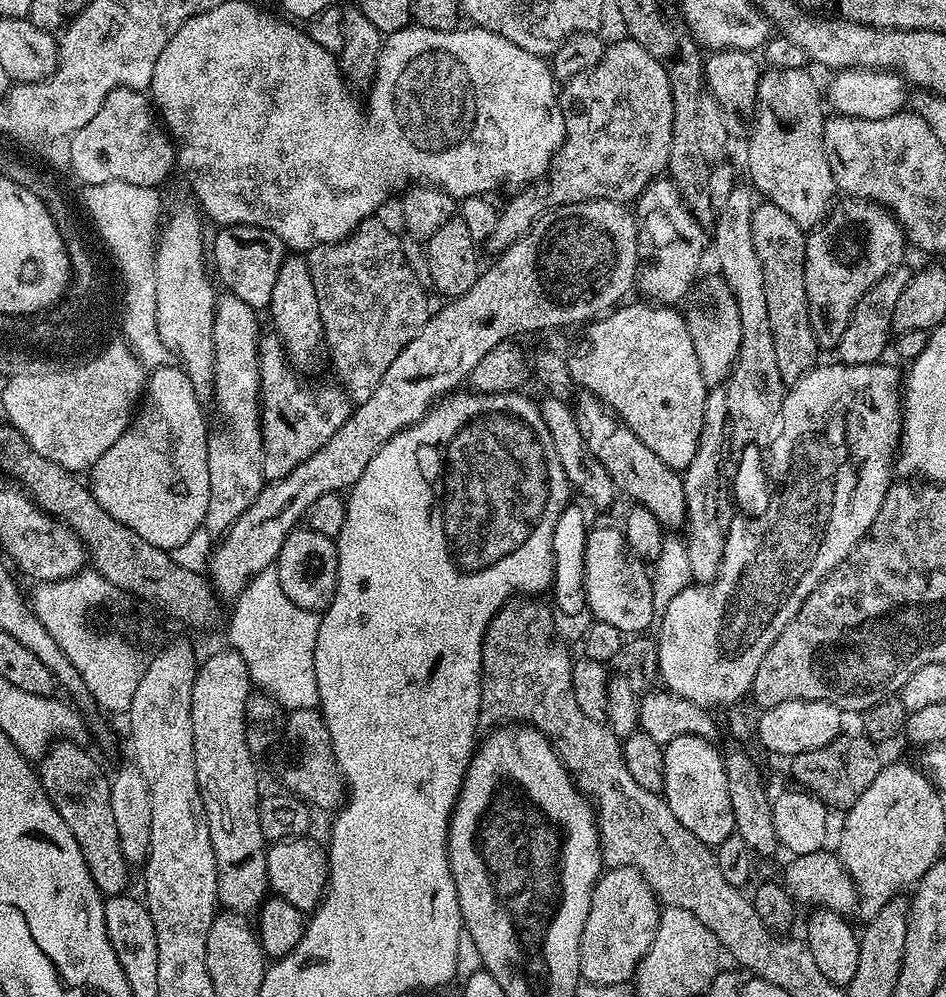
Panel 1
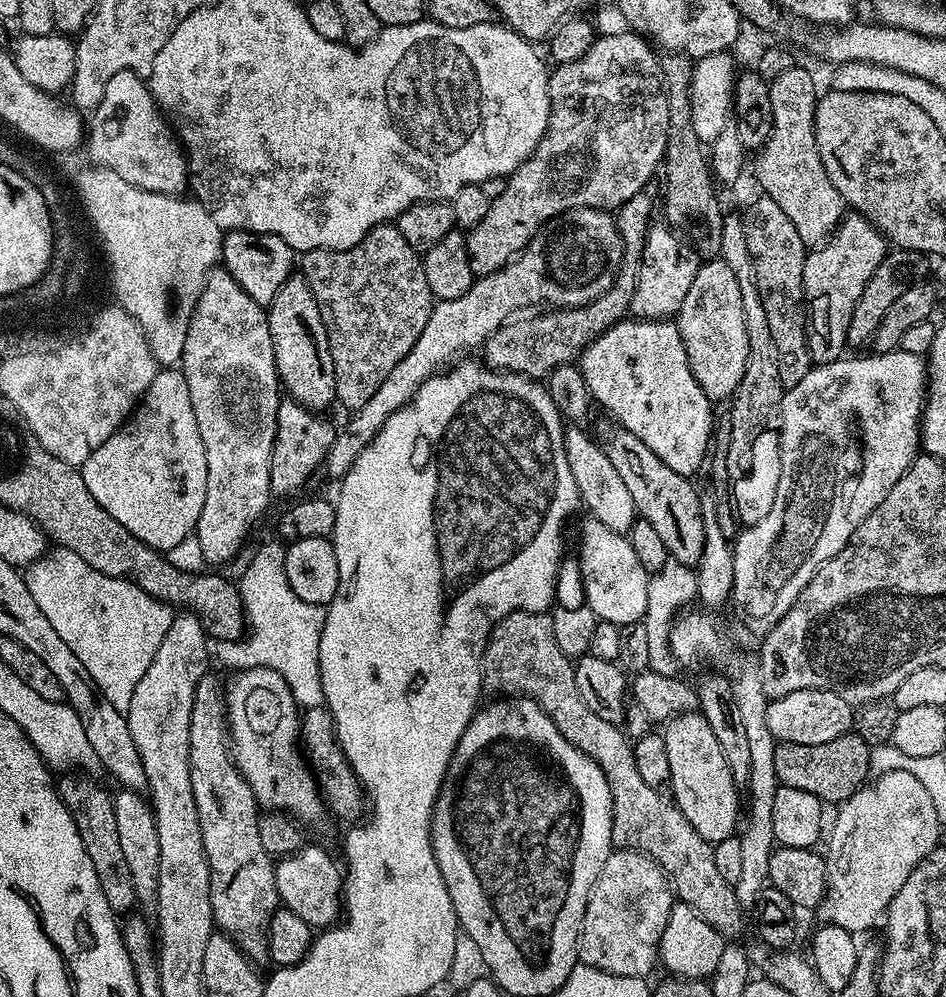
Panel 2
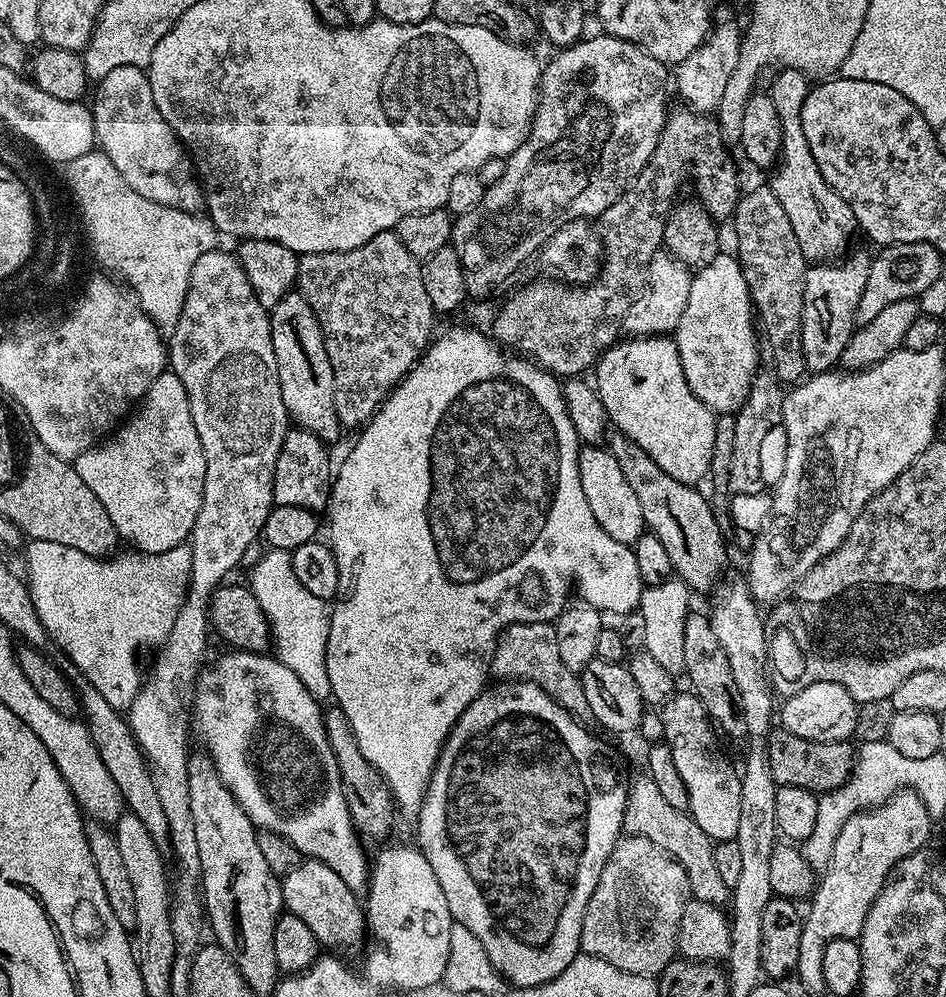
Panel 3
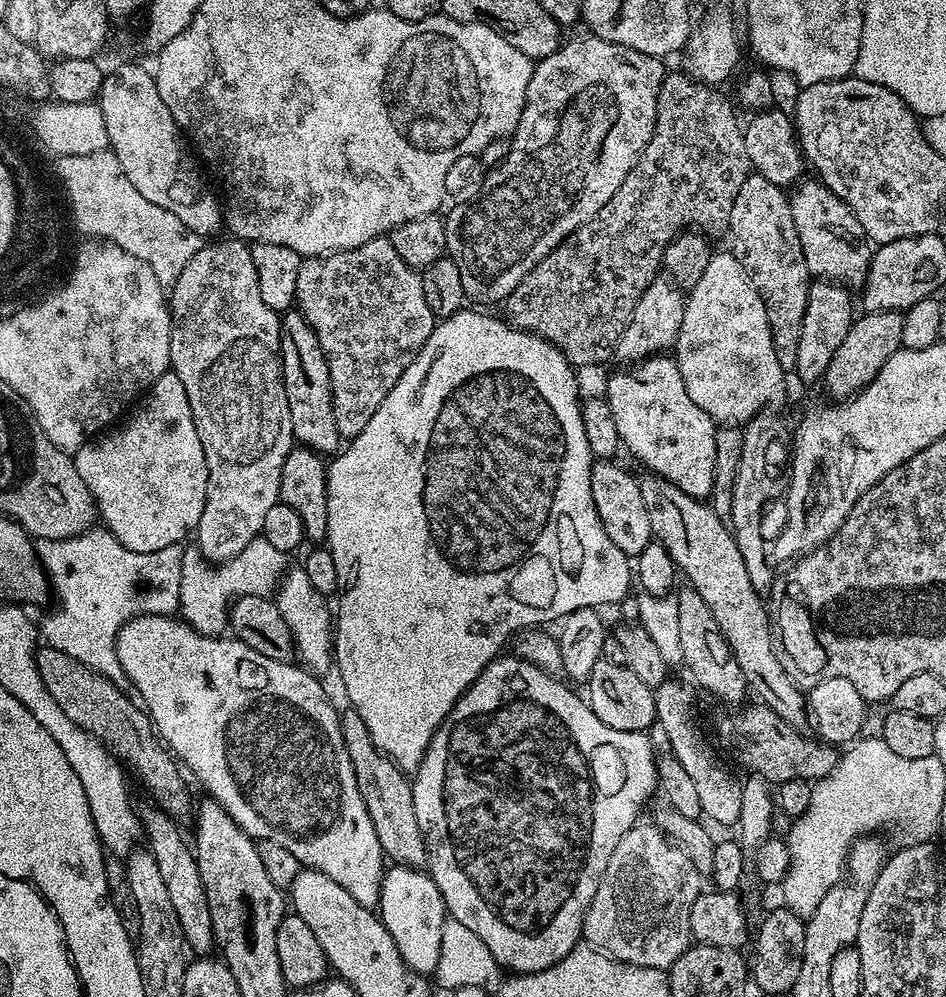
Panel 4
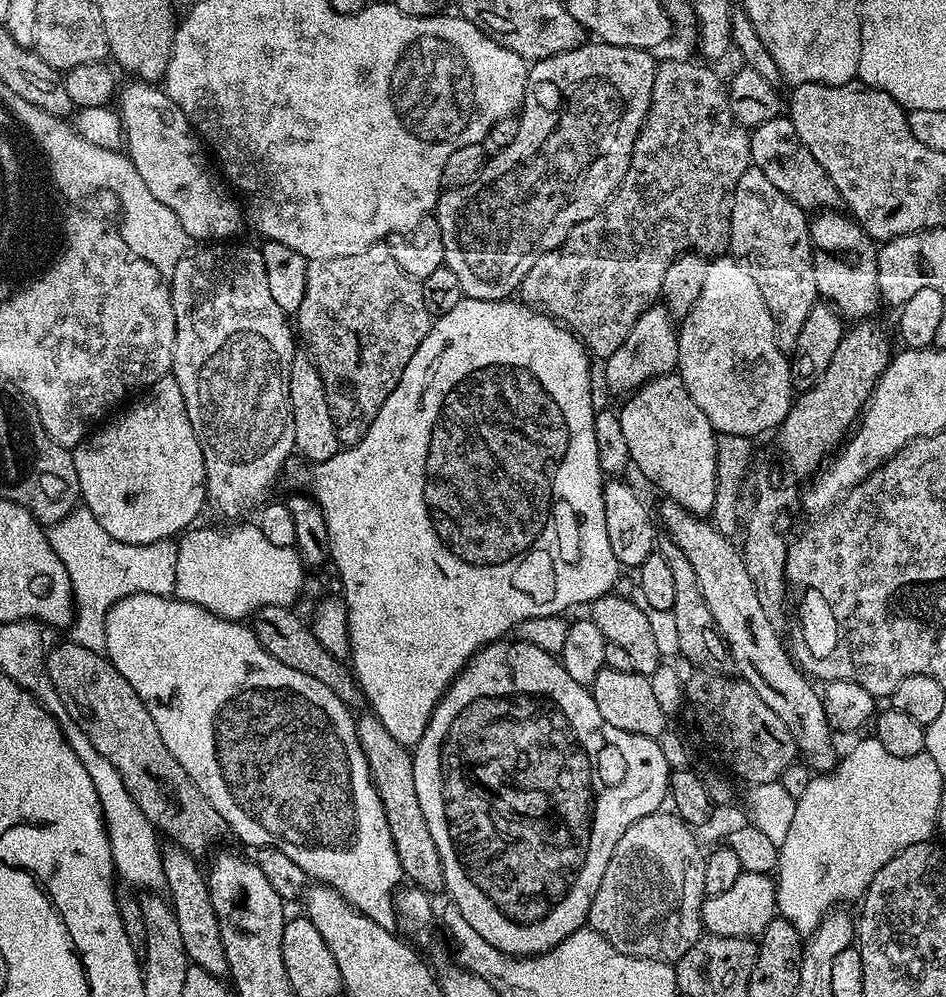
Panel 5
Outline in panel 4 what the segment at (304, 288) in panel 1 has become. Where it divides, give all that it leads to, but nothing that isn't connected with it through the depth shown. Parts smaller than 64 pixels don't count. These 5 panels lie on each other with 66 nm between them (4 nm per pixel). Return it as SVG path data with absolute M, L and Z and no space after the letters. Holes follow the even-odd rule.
M298 310L280 316L280 365L284 371L286 402L290 402L293 441L321 454L339 453L342 437L334 422L330 366L326 366L326 354L318 346L318 334L314 334L310 322Z

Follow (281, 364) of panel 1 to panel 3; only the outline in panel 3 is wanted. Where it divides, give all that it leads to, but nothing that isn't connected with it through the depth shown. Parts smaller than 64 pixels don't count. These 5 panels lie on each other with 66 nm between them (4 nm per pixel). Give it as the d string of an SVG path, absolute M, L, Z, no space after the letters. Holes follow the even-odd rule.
M293 427L282 442L278 462L274 466L272 502L275 506L302 506L320 514L332 499L334 460L328 457L329 445L304 428Z

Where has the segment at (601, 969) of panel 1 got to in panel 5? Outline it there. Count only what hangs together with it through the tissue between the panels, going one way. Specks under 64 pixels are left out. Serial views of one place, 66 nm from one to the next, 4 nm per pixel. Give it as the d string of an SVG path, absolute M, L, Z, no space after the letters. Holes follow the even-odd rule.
M661 810L642 818L638 822L634 822L634 826L630 826L630 830L626 830L626 834L622 834L622 838L618 838L618 846L614 846L614 854L610 854L610 863L606 865L606 874L602 874L602 882L598 882L598 890L594 894L594 902L590 902L590 910L586 921L587 927L593 928L598 934L602 934L602 938L606 938L606 942L610 942L610 946L614 946L627 956L669 962L680 960L682 954L686 954L686 950L690 950L690 946L694 946L694 942L702 935L700 911L706 899L704 890L704 883L706 882L704 858L706 852L705 849L700 849L700 844L696 841L696 836L692 832L695 831L690 825L672 810Z

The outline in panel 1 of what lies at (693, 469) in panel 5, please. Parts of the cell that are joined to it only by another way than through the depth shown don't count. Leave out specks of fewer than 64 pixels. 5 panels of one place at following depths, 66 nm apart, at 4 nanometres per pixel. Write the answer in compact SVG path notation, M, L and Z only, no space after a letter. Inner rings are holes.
M655 302L640 303L644 304L625 303L623 306L591 321L587 325L588 333L577 342L576 349L572 353L570 351L567 353L568 369L573 381L583 391L591 392L593 396L604 401L623 420L626 426L630 426L630 430L634 430L634 434L638 434L638 438L642 438L642 442L646 442L646 446L650 446L650 450L654 450L654 454L658 454L658 458L662 458L662 462L666 462L666 466L683 470L686 466L690 466L690 458L694 458L694 450L698 450L698 438L702 434L702 414L706 410L706 398L710 386L702 378L702 366L698 366L698 354L694 354L694 342L690 342L690 330L685 313L675 307Z

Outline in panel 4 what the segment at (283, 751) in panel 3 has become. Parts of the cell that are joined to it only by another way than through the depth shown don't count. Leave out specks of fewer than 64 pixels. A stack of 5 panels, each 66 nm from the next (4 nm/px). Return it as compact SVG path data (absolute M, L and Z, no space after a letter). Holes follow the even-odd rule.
M171 615L135 616L124 623L116 639L118 660L122 662L127 683L132 683L140 691L139 699L149 718L152 719L152 727L156 729L157 736L164 741L168 751L176 757L177 761L200 779L201 786L208 791L205 793L222 805L226 814L230 814L230 818L238 822L238 826L247 836L251 836L255 841L279 842L281 846L286 846L286 850L290 850L290 854L294 854L294 858L298 858L301 866L316 868L322 874L326 874L326 878L334 878L338 886L350 890L350 898L354 898L362 906L375 909L380 902L380 887L384 881L386 857L378 842L378 834L374 832L374 822L370 822L366 802L362 802L358 782L354 778L354 762L350 762L350 750L346 750L340 725L340 712L332 705L327 690L320 685L323 683L303 667L292 662L266 658L266 654L258 654L258 650L246 646L246 642L237 640L231 635L206 636L183 619L172 619L176 618Z

